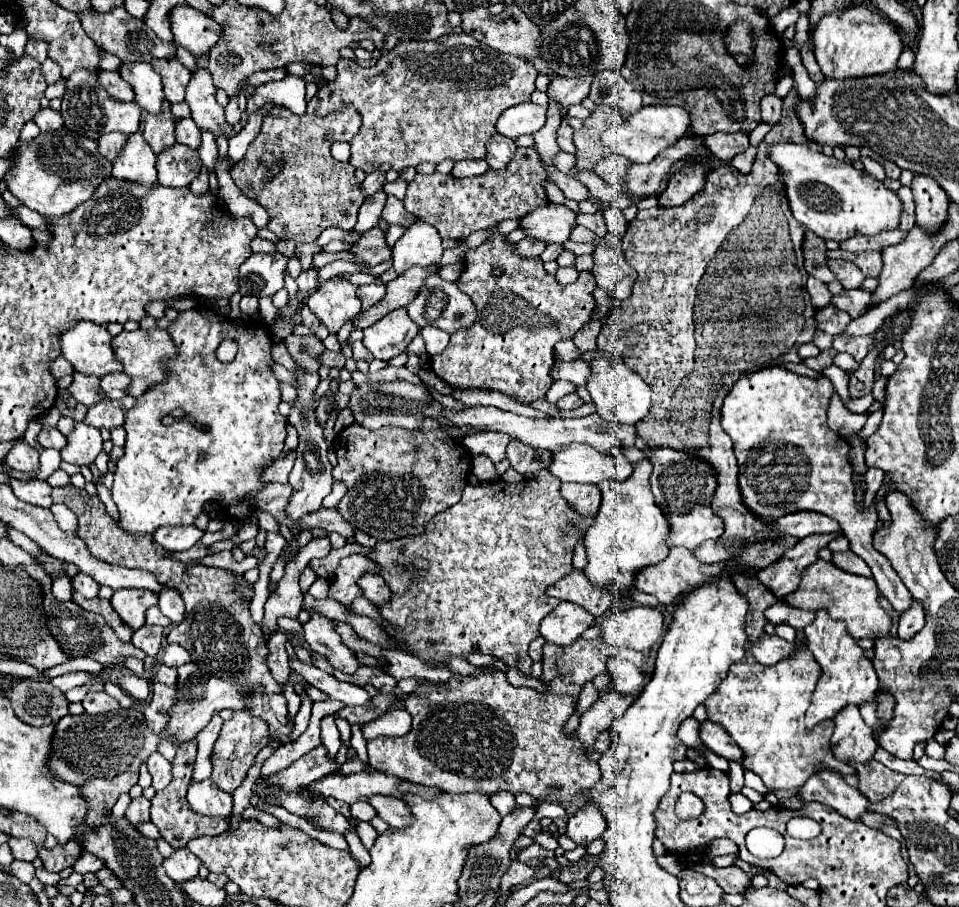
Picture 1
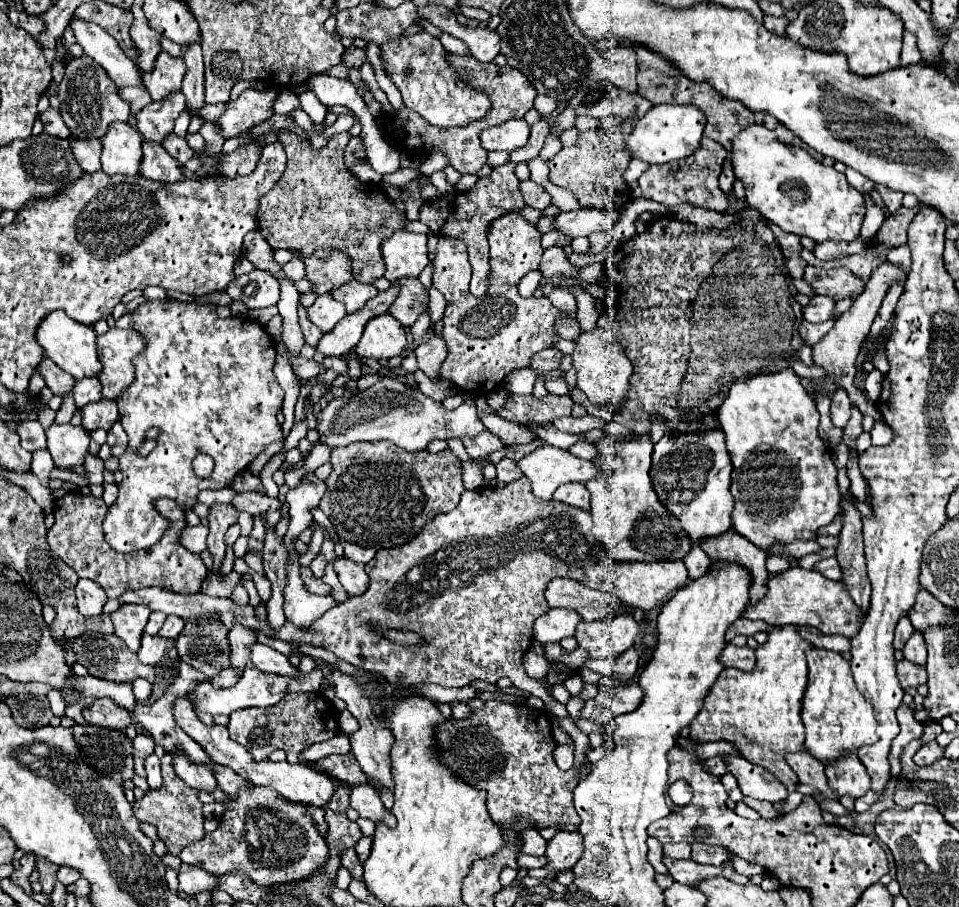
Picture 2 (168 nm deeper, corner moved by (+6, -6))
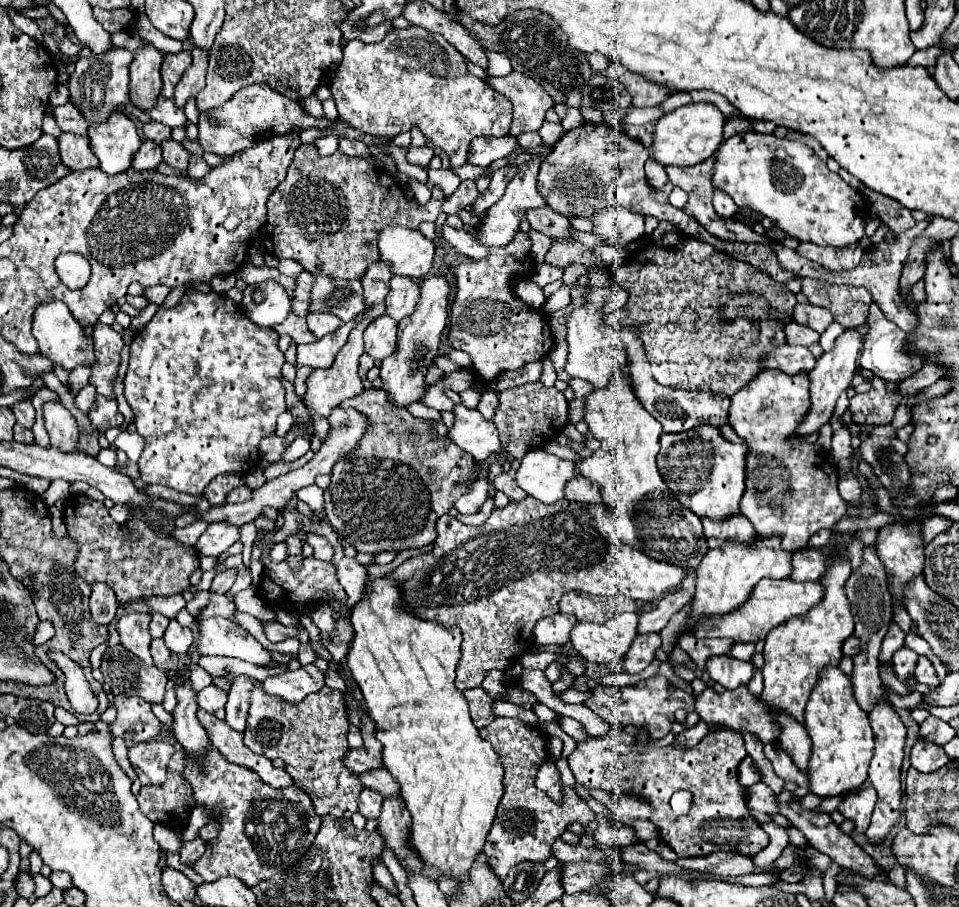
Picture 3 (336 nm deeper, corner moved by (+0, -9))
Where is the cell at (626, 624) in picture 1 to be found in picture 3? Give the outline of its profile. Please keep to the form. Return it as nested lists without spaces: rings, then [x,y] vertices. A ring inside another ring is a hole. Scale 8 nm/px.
[[[621,614],[605,624],[577,622],[571,630],[571,646],[587,662],[609,664],[623,658],[637,636],[637,614]]]

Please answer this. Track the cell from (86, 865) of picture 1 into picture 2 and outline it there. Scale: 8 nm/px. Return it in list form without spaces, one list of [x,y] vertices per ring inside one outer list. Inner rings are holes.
[[[59,867],[57,879],[59,879],[63,885],[71,885],[71,883],[75,883],[75,881],[81,879],[81,877],[79,877],[79,871],[75,871],[73,867]]]

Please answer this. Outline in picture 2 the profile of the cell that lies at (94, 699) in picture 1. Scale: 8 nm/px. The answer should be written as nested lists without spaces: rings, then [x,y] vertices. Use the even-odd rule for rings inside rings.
[[[107,697],[95,699],[95,703],[83,711],[83,717],[91,725],[109,727],[109,729],[117,729],[117,731],[125,731],[125,727],[131,723],[131,715]]]

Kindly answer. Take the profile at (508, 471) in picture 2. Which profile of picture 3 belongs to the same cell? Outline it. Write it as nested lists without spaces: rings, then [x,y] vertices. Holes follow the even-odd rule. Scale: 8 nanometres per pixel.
[[[515,470],[497,474],[495,480],[493,480],[493,486],[495,486],[495,490],[503,492],[511,502],[521,502],[521,500],[527,496],[527,494],[515,484]]]

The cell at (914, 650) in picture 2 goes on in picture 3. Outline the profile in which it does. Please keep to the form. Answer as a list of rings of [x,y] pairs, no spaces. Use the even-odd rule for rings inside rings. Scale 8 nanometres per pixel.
[[[919,656],[917,670],[915,670],[915,680],[917,680],[917,682],[921,682],[921,684],[927,684],[931,690],[935,690],[935,688],[939,686],[937,672],[935,672],[933,664],[931,664],[925,656]]]

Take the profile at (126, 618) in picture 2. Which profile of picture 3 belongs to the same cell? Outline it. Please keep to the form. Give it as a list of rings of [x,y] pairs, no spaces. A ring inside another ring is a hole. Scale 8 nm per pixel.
[[[129,612],[119,618],[117,630],[119,630],[119,642],[125,650],[133,652],[137,658],[141,658],[145,664],[153,666],[153,658],[149,654],[149,614],[139,614],[139,612]]]

